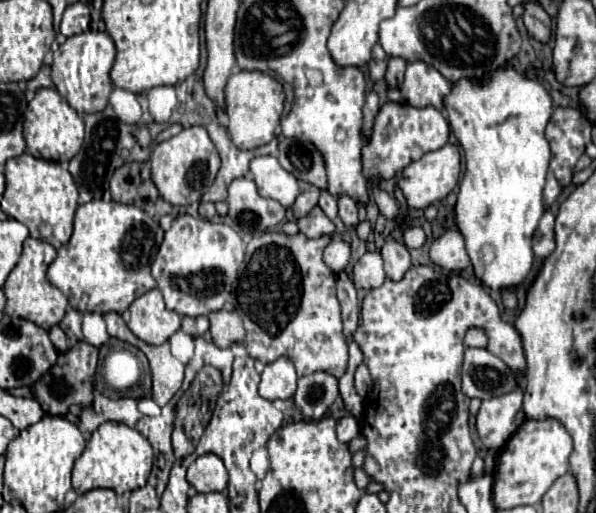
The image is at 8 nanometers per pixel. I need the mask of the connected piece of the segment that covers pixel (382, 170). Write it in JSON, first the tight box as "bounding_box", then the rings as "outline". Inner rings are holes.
{"bounding_box":[364,101,450,179],"outline":[[[388,101],[376,115],[372,139],[366,141],[366,145],[364,145],[364,175],[366,175],[366,179],[392,179],[408,163],[446,145],[448,133],[450,133],[448,121],[438,109],[434,109],[434,107],[416,109],[406,103],[396,105],[392,101]]]}

